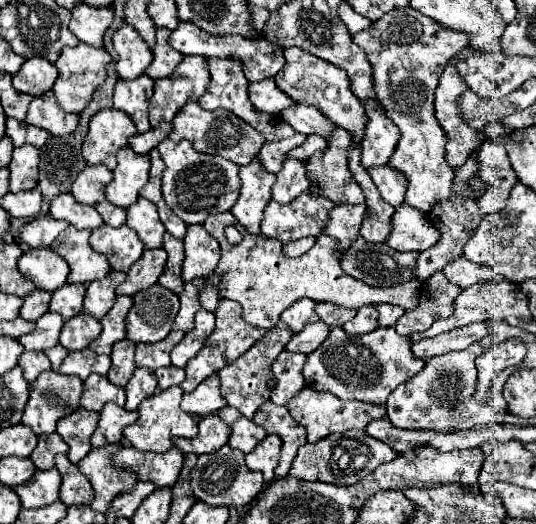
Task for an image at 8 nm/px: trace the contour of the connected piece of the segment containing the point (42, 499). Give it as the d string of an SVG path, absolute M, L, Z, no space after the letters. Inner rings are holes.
M56 468L46 470L46 472L36 472L34 478L30 478L30 482L16 486L16 494L22 500L24 508L44 508L50 502L58 500L58 492L60 492L60 472Z

